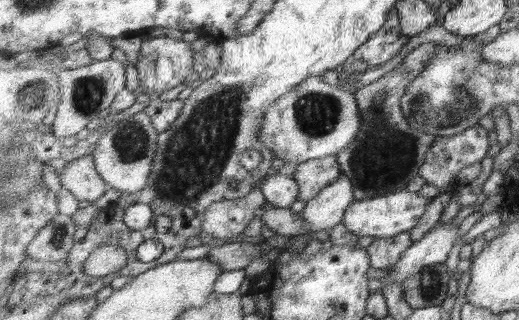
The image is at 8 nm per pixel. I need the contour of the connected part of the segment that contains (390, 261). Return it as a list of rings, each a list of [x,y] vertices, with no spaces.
[[[402,233],[394,238],[376,239],[370,246],[374,268],[394,268],[407,250],[414,246],[414,238],[410,233]]]

